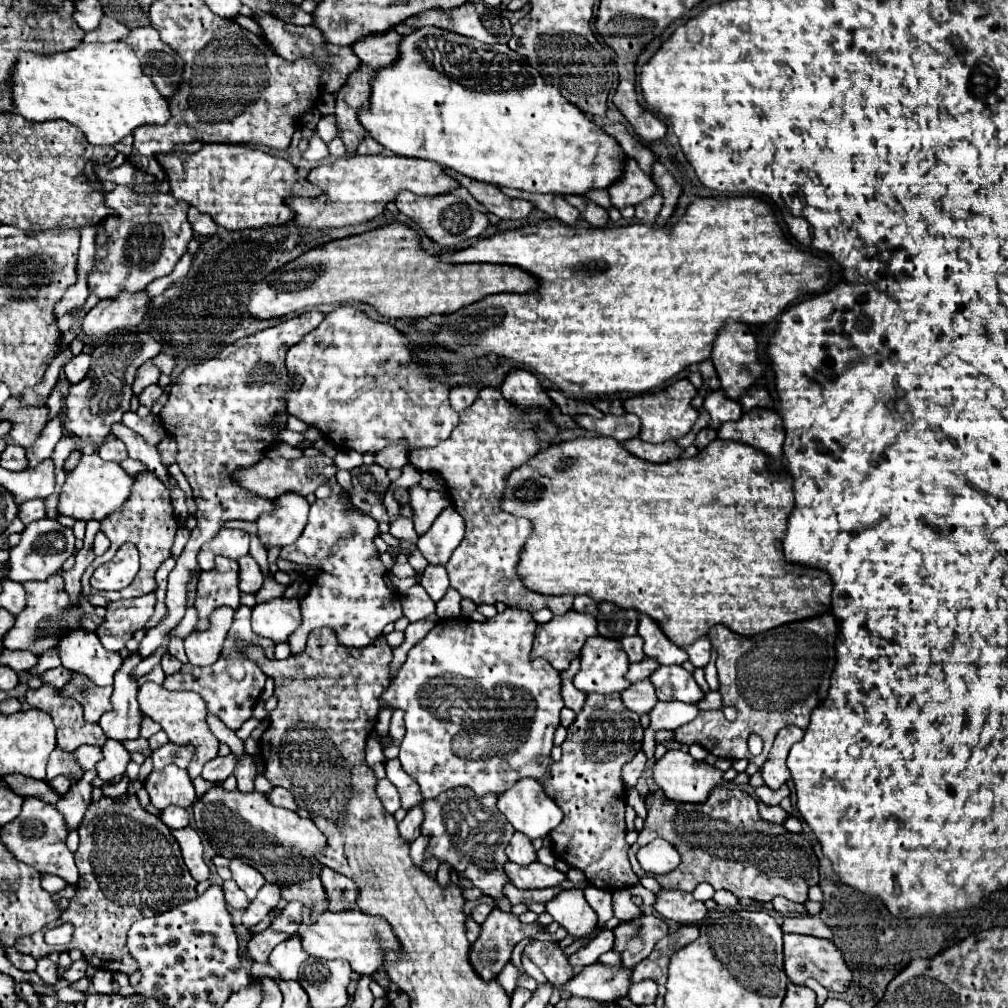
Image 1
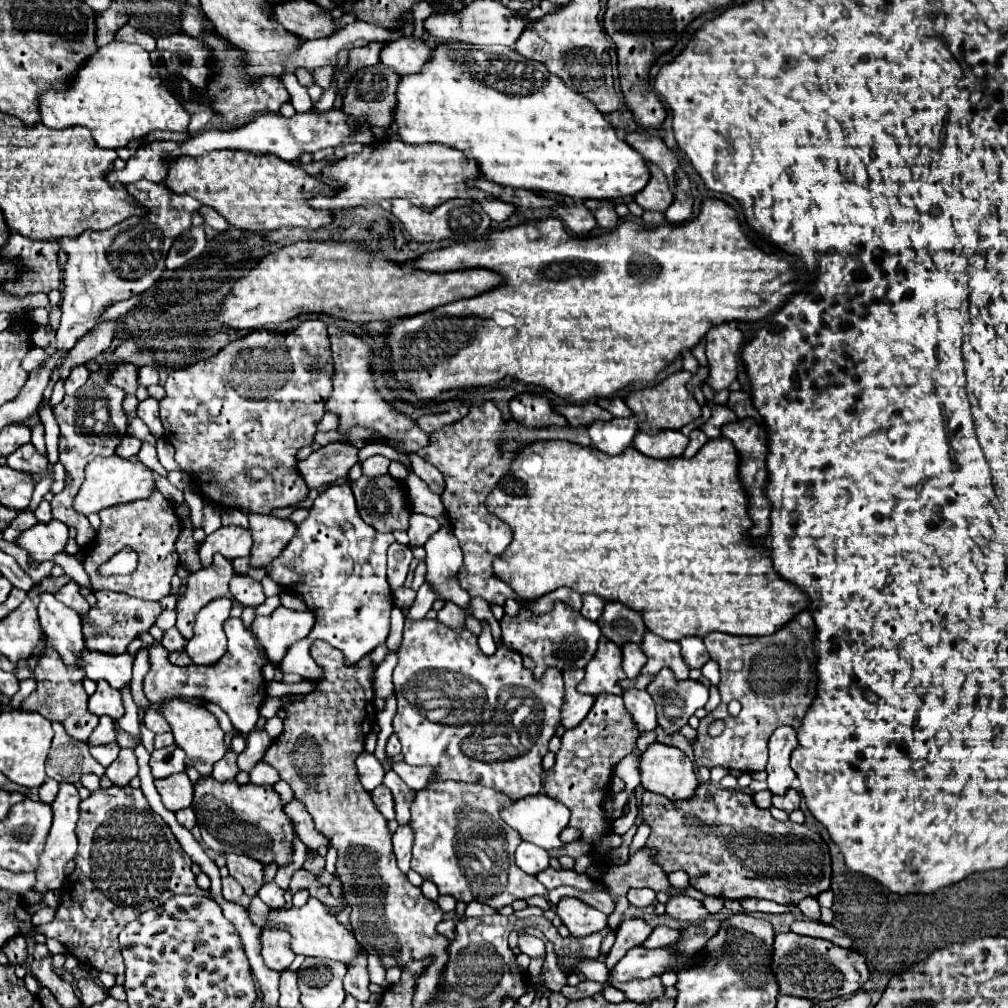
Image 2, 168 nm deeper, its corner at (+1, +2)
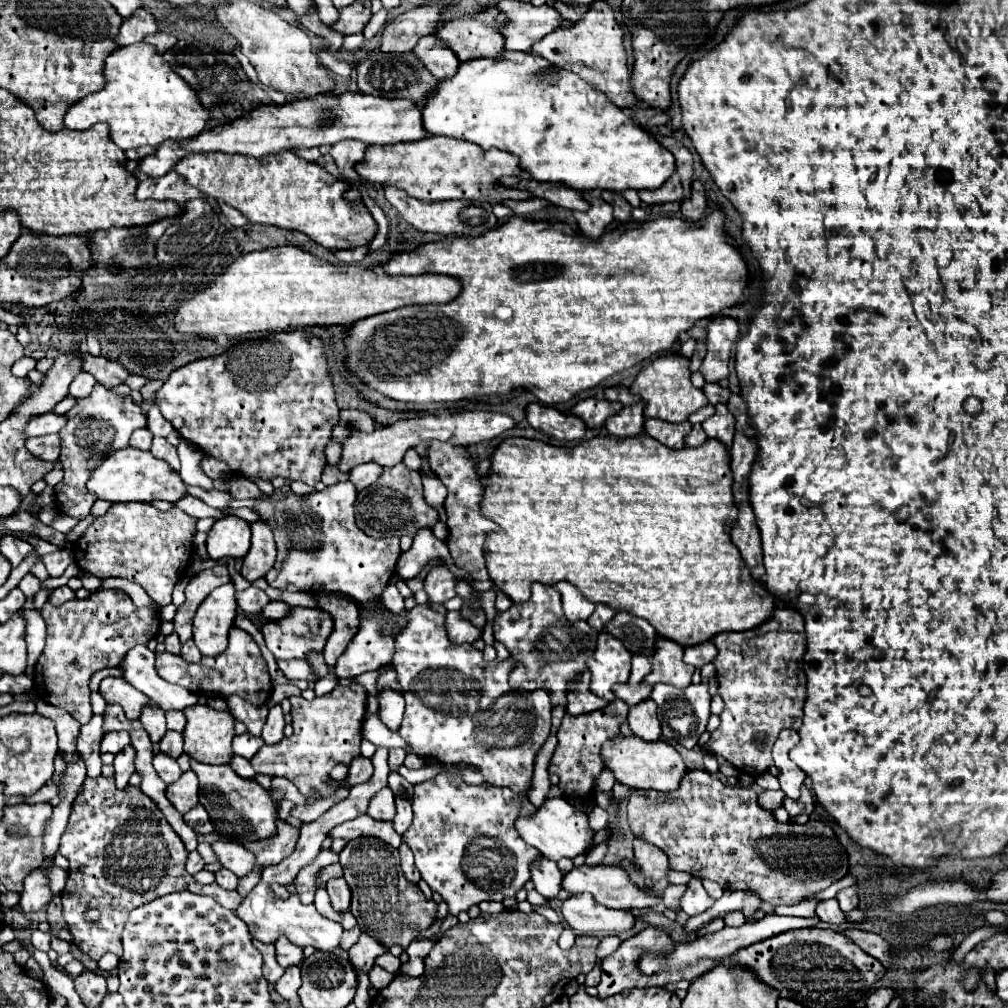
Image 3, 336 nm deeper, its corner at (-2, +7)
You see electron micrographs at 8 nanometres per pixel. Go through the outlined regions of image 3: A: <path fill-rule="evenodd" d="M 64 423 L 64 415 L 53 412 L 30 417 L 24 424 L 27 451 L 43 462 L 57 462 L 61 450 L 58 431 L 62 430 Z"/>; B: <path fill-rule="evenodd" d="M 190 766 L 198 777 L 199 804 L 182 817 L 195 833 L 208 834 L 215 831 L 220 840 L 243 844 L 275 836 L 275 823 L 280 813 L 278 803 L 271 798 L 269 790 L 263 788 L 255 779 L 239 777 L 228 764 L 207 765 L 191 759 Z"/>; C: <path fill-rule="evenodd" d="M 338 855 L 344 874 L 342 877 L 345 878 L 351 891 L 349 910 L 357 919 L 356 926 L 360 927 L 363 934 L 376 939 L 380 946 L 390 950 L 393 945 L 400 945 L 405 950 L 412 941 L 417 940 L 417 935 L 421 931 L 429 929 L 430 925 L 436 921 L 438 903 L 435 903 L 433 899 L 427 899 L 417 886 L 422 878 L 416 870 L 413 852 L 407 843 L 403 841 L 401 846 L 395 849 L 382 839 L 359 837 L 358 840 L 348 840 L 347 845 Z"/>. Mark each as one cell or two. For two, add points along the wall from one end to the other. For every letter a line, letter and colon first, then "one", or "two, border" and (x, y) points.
A: two, border (57, 434), (53, 432), (27, 438)
B: two, border (199, 804), (208, 815), (214, 830)
C: two, border (398, 849), (402, 873), (416, 884)

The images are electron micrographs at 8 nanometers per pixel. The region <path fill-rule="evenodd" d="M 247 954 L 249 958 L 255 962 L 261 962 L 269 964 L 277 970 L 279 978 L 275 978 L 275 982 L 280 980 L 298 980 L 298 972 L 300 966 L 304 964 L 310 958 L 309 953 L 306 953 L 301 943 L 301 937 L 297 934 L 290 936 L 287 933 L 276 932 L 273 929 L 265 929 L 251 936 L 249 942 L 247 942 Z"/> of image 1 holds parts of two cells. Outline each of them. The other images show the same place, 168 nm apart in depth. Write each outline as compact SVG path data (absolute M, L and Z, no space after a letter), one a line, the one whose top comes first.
M265 929L251 936L249 942L247 942L247 954L249 958L255 962L267 963L268 958L271 955L271 951L280 942L284 942L289 939L290 935L287 933L276 932L273 929Z
M293 934L289 939L275 946L266 964L277 970L279 978L275 978L274 981L278 983L280 980L298 980L300 966L308 958L310 955L304 950L301 937Z

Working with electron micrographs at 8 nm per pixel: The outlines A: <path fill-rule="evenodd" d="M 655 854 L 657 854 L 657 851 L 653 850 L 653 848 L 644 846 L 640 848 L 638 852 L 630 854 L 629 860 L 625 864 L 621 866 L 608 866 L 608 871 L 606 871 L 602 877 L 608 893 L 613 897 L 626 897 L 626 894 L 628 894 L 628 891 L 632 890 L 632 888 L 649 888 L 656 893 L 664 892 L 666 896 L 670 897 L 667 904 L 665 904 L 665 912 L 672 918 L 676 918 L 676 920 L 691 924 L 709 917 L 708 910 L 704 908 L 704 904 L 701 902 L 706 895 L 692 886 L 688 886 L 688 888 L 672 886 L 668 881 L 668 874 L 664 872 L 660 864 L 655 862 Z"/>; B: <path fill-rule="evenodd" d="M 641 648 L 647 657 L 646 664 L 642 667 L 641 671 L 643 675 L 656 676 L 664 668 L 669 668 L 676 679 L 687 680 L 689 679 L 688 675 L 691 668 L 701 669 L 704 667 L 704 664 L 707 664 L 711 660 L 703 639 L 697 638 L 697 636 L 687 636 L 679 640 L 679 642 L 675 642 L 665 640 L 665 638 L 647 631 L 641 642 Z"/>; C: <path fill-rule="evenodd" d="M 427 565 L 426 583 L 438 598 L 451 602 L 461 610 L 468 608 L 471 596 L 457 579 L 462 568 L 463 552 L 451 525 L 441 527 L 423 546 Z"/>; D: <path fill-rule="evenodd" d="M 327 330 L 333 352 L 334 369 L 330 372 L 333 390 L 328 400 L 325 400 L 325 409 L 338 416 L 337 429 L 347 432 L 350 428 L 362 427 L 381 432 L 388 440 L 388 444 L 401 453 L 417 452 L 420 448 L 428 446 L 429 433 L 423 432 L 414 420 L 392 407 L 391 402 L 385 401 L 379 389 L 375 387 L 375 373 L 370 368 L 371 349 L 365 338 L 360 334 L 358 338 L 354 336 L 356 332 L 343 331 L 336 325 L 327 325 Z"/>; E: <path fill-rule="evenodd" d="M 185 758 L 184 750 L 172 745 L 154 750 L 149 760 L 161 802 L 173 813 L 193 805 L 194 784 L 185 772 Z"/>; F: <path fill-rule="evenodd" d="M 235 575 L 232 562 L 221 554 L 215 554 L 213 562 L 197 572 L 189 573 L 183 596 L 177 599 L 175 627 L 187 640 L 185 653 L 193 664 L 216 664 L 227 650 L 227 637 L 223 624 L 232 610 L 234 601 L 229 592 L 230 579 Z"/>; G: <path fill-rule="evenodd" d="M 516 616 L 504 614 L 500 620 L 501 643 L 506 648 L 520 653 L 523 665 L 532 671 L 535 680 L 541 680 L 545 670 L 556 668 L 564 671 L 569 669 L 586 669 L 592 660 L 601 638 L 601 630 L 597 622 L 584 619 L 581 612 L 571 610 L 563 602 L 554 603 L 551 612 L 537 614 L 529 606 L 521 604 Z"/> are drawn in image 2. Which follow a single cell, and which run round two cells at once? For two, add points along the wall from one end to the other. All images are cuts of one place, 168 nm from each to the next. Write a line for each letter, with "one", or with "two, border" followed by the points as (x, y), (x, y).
A: two, border (670, 897), (684, 893), (700, 901)
B: two, border (679, 642), (680, 656), (690, 668)
C: one
D: one
E: two, border (184, 772), (180, 771), (155, 779)
F: two, border (230, 598), (222, 596), (209, 601), (194, 616), (191, 638), (187, 641)
G: one

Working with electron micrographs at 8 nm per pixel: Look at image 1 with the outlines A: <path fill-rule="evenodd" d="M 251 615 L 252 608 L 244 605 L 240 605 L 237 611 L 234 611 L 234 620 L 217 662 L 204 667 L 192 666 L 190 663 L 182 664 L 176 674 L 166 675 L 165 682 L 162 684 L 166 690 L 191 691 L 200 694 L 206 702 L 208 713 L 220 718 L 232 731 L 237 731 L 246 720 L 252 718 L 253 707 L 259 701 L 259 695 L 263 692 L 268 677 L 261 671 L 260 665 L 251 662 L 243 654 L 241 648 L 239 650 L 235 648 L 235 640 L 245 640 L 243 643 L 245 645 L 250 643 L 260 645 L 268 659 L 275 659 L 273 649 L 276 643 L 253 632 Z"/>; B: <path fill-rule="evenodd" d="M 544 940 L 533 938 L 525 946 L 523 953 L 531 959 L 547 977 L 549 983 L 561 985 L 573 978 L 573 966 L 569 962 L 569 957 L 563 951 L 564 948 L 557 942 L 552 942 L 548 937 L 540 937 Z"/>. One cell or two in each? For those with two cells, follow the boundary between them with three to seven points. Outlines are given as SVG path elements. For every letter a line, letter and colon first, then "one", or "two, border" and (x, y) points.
A: one
B: one

